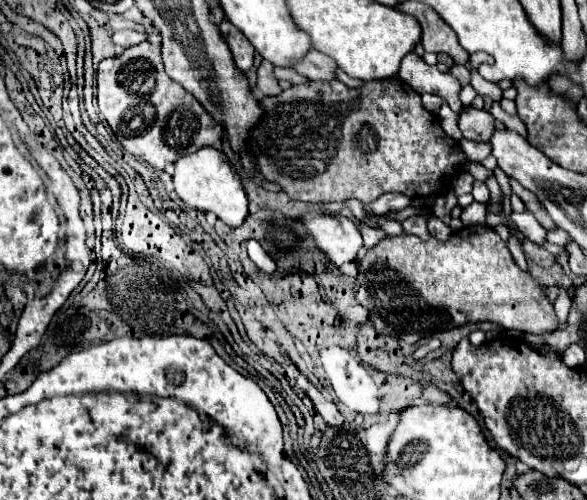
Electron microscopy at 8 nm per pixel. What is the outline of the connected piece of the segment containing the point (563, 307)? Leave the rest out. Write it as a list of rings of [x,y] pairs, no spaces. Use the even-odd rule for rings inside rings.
[[[559,288],[559,294],[557,294],[553,306],[555,306],[555,312],[557,312],[559,322],[563,324],[565,318],[567,318],[567,314],[569,314],[569,308],[571,308],[571,298],[569,298],[569,294],[567,294],[565,288]]]

